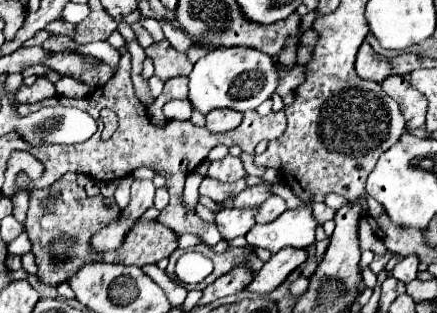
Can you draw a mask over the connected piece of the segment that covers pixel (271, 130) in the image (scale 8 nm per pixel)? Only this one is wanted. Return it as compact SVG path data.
M125 53L119 61L117 75L113 75L103 87L95 89L89 97L85 97L85 99L65 99L65 97L55 99L55 97L51 97L41 103L17 107L19 115L29 115L33 111L37 111L39 107L47 107L47 105L69 105L69 107L87 111L95 121L99 121L99 111L109 107L119 117L119 127L109 141L101 141L99 131L97 131L93 135L93 139L79 143L79 145L69 145L69 147L67 145L65 147L63 145L47 145L41 149L29 149L31 155L45 165L45 171L43 171L43 177L39 177L37 181L33 181L27 187L27 193L53 185L67 171L91 175L95 181L115 181L115 179L127 177L129 173L133 173L139 167L151 167L155 173L165 175L166 187L170 196L169 204L160 212L157 221L163 225L169 225L169 229L173 229L177 235L183 235L183 233L199 235L209 247L213 247L221 241L217 227L213 223L203 221L201 217L197 217L197 213L193 209L185 209L185 205L183 205L183 187L185 187L187 173L191 173L207 157L207 153L219 143L223 143L227 147L239 145L245 153L253 153L253 149L259 141L263 141L263 139L273 141L273 139L281 137L285 131L285 111L269 113L265 117L259 117L255 111L249 111L249 113L245 113L243 123L237 129L233 129L229 133L221 133L221 135L213 135L205 127L195 127L191 121L169 121L165 127L155 127L147 119L147 109L135 97L129 71L131 71L131 55Z

